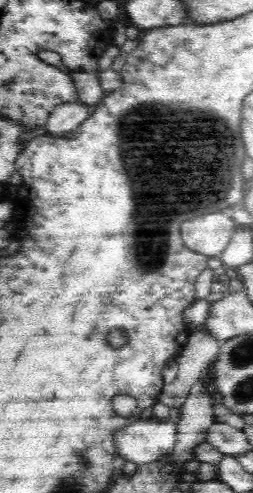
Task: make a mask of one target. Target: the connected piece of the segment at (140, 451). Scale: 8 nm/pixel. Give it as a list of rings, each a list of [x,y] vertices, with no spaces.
[[[157,417],[134,419],[118,427],[113,444],[118,454],[140,465],[153,462],[162,454],[172,451],[175,443],[176,423]]]

